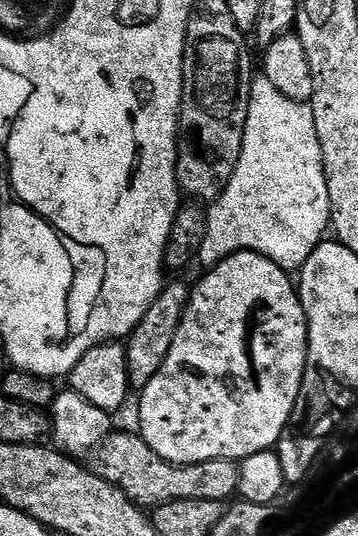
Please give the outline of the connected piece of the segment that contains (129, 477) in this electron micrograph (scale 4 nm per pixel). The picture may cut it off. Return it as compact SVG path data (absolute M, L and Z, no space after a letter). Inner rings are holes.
M114 431L93 450L87 467L99 479L107 479L142 507L166 505L172 501L220 501L229 503L238 496L241 466L236 461L211 459L207 463L173 465L155 455L151 447L136 432ZM233 497L233 498L232 498ZM149 505L149 506L148 506Z

